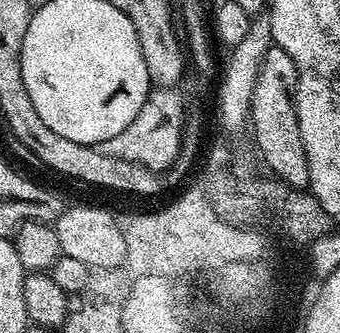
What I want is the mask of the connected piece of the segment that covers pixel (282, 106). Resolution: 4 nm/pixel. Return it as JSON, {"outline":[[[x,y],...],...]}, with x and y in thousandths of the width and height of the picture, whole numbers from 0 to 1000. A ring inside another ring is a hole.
{"outline":[[[812,135],[785,144],[774,192],[762,192],[762,228],[750,240],[729,363],[738,369],[744,414],[756,423],[756,450],[768,459],[765,483],[785,502],[788,520],[818,550],[838,550],[871,571],[894,571],[909,556],[909,508],[891,420],[879,408],[874,318],[862,306],[862,276],[871,264],[868,180],[856,180],[856,168],[832,156],[832,144]]]}

